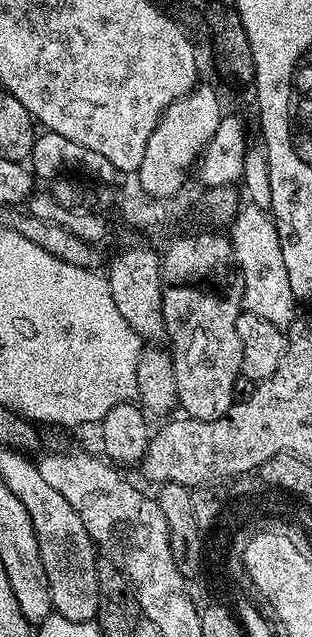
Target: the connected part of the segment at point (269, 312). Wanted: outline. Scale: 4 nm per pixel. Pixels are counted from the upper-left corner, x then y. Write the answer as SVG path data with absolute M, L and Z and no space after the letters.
M250 202L242 203L231 225L231 243L235 268L239 273L244 311L259 318L267 318L271 326L282 330L288 329L295 319L295 311L293 312L295 297L291 286L285 281L285 267L272 215L263 212Z

